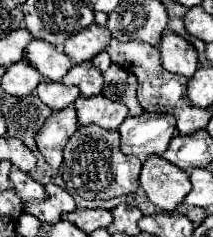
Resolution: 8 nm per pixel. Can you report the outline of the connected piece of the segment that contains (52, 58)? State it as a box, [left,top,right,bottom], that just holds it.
[27,39,71,81]

